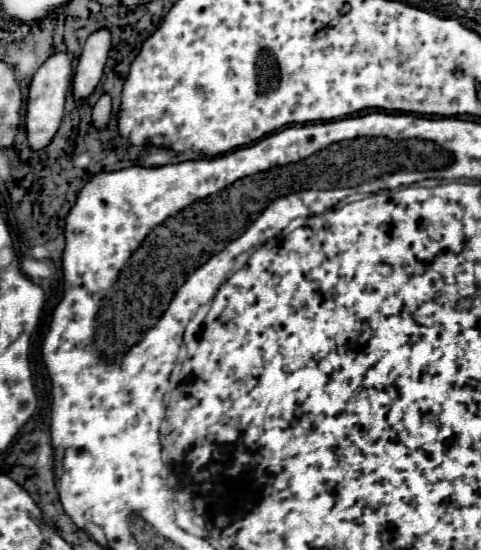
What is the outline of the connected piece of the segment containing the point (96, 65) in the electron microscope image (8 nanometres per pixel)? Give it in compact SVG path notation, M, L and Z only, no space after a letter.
M100 29L88 37L72 79L72 93L76 101L88 99L96 89L96 85L100 83L108 49L110 49L110 33L106 29Z

